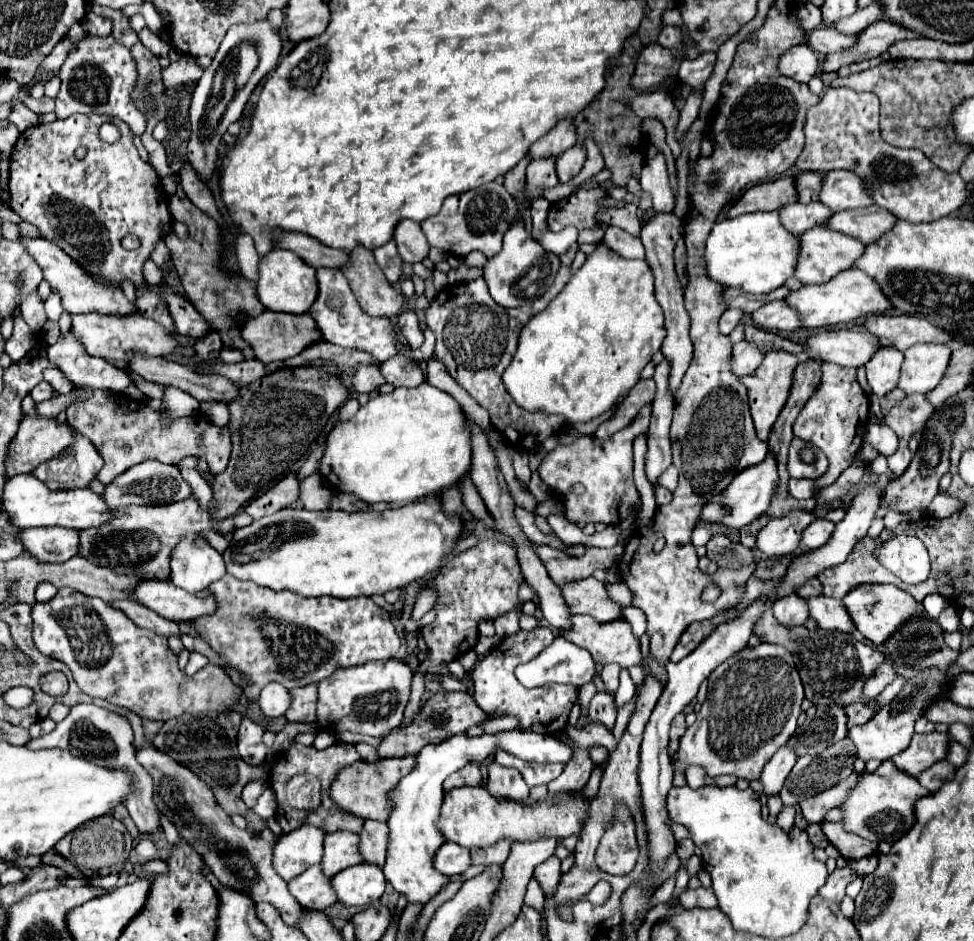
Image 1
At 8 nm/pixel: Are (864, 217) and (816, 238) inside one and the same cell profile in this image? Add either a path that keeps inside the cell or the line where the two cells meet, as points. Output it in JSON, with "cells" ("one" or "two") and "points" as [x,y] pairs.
{"cells":"two","points":[[823,225],[823,227],[829,228],[830,230],[835,230],[836,232],[845,234],[850,238],[863,242],[865,245]]}

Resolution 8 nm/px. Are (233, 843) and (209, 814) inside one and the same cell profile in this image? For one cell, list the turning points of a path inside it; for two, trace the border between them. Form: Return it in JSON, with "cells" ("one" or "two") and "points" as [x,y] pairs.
{"cells":"one","points":[[221,827]]}

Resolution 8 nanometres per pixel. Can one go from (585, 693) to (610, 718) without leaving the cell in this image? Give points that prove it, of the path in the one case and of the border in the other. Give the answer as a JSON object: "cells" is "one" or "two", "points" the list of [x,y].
{"cells":"two","points":[[588,719],[588,708],[590,705],[590,700],[592,700],[592,698],[594,698],[594,696],[598,692]]}

